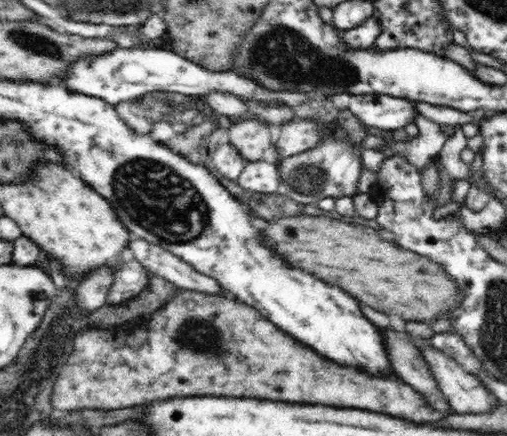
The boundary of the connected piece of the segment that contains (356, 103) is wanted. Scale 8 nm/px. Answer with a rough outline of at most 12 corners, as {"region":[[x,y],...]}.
{"region":[[353,94],[349,109],[361,124],[403,129],[419,113],[411,101]]}

